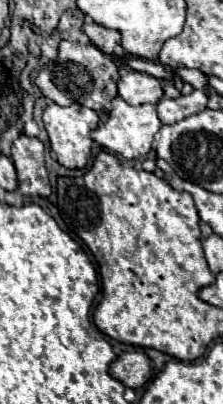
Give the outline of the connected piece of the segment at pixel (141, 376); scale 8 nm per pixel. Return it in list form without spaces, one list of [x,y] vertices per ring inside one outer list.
[[[142,350],[122,352],[116,362],[110,364],[110,374],[128,388],[142,388],[152,378],[150,358]]]

